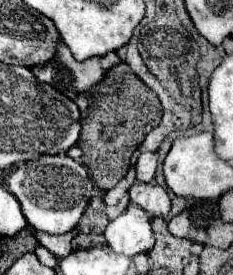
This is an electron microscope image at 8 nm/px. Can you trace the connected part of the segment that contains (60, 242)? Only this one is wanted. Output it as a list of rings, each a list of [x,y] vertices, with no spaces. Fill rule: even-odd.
[[[27,226],[29,228],[29,232],[39,240],[39,244],[41,246],[45,246],[51,254],[55,254],[57,258],[63,258],[63,256],[67,256],[69,252],[71,252],[71,240],[73,240],[73,232],[75,230],[71,230],[71,232],[67,232],[67,234],[63,234],[63,236],[51,236],[51,234],[45,234],[45,232],[39,232],[39,230],[35,230],[35,228],[31,228],[31,226]]]

